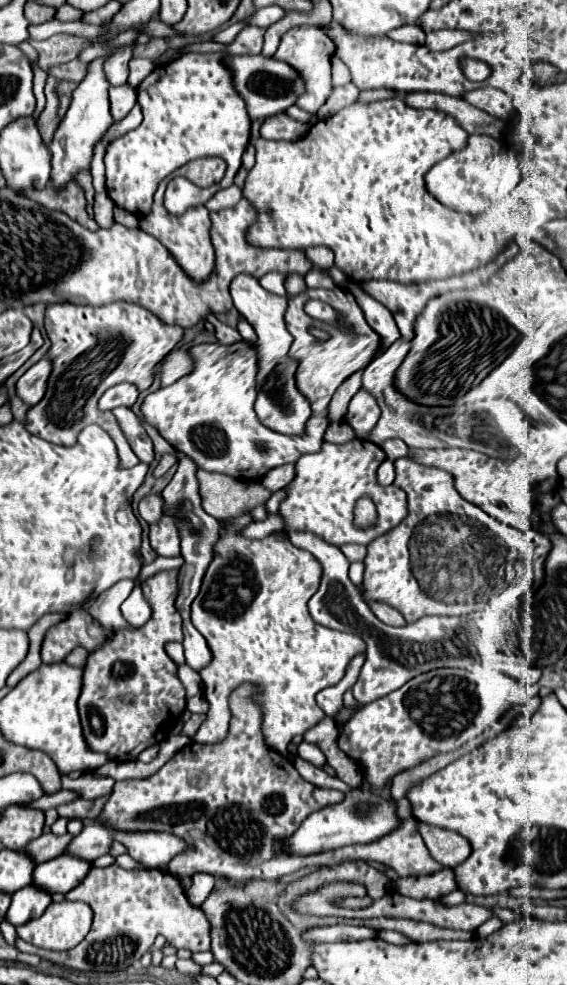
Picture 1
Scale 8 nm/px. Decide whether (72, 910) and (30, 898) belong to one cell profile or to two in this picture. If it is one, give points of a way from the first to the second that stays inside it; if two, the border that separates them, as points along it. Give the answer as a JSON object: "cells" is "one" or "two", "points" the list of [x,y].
{"cells":"two","points":[[17,928],[21,927],[24,923],[28,923],[28,921],[41,917],[50,906],[50,903],[53,903]]}

